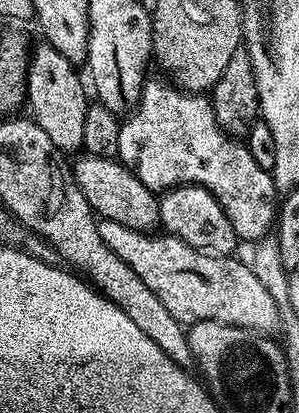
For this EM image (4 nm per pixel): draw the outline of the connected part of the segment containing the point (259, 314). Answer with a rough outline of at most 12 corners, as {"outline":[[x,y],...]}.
{"outline":[[97,229],[182,325],[272,336],[277,303],[237,257],[174,235]]}

